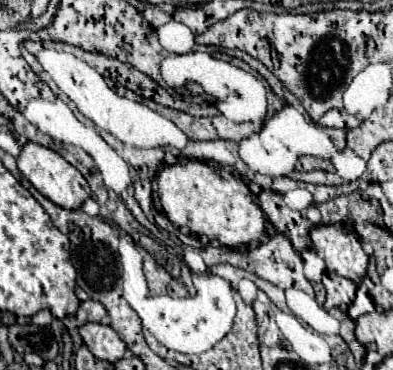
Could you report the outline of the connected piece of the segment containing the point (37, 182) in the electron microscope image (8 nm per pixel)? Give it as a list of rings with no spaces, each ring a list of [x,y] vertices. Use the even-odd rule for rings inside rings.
[[[28,142],[24,144],[20,156],[18,156],[18,170],[22,172],[24,178],[28,178],[32,182],[32,186],[44,194],[46,198],[50,198],[54,204],[66,208],[66,210],[76,210],[84,204],[86,198],[90,198],[90,187],[82,174],[70,164],[66,162],[60,154],[56,154],[54,150],[36,144],[36,142]]]

